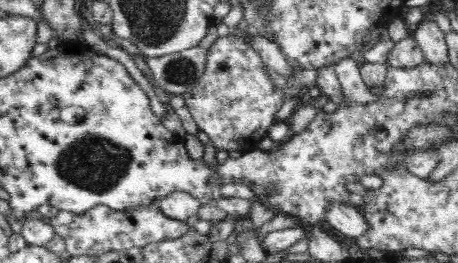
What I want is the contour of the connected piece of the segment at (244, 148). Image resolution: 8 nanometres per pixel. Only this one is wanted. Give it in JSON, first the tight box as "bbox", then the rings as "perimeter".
{"bbox":[183,30,283,153],"perimeter":[[[250,30],[240,38],[224,36],[216,40],[212,48],[208,49],[208,60],[206,62],[206,72],[198,80],[194,88],[183,94],[184,103],[188,112],[192,115],[199,131],[206,134],[215,148],[223,151],[238,151],[239,153],[250,152],[258,149],[258,143],[267,136],[268,128],[274,124],[273,118],[281,108],[283,101],[283,91],[278,91],[266,75],[266,66],[262,59],[247,41]]]}

